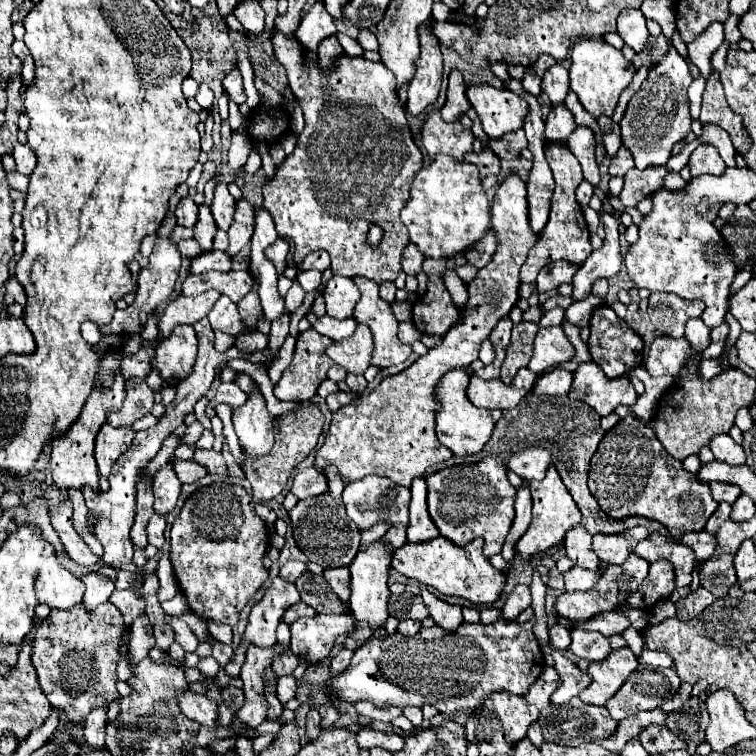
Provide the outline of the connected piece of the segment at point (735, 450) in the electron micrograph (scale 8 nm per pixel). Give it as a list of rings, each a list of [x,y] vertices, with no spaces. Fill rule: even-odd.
[[[722,434],[718,438],[714,438],[710,442],[710,448],[714,452],[714,458],[718,462],[726,462],[730,466],[738,466],[744,464],[744,448],[740,444],[736,444],[728,434]]]

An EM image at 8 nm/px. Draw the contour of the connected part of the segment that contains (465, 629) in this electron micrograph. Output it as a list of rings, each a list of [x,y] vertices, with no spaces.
[[[496,620],[494,624],[460,624],[456,630],[444,630],[440,626],[420,628],[416,636],[402,636],[390,634],[386,642],[368,640],[362,644],[350,662],[350,666],[336,678],[328,680],[330,692],[338,694],[338,698],[346,702],[368,700],[378,708],[386,706],[424,706],[430,704],[444,714],[452,714],[458,710],[468,710],[484,704],[484,700],[494,692],[510,692],[510,694],[526,694],[530,684],[544,670],[544,654],[540,644],[532,632],[532,622],[510,622],[510,620]]]

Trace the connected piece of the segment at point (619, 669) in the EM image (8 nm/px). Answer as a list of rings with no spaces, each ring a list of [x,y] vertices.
[[[628,646],[612,650],[610,658],[602,662],[592,662],[588,668],[592,684],[580,692],[580,700],[586,704],[604,706],[604,702],[618,692],[636,666],[636,656]]]

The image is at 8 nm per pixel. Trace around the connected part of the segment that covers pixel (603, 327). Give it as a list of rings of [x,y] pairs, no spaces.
[[[606,304],[598,306],[590,318],[588,350],[592,354],[592,360],[604,370],[608,378],[618,378],[642,362],[642,338]]]

